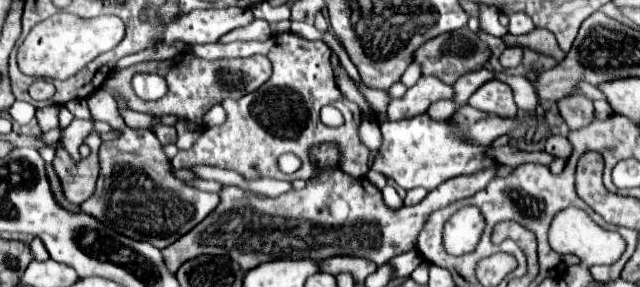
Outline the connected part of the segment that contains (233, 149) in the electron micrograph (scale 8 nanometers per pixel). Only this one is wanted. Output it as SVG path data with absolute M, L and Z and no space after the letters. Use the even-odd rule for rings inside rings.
M292 32L274 34L264 42L230 42L230 44L206 44L196 46L202 58L236 58L262 54L272 62L270 80L254 90L250 96L240 100L228 100L222 104L228 118L222 126L204 128L200 138L190 150L180 150L176 156L178 168L192 168L198 164L218 166L236 170L244 178L278 178L278 180L308 180L314 174L306 150L322 142L338 142L342 148L342 170L350 176L366 176L368 172L368 150L358 142L358 122L362 118L360 108L346 100L332 78L330 50L320 40L304 40ZM332 104L338 108L346 122L340 128L330 128L320 120L320 108ZM286 152L296 154L302 166L294 174L284 174L278 168L278 158Z

